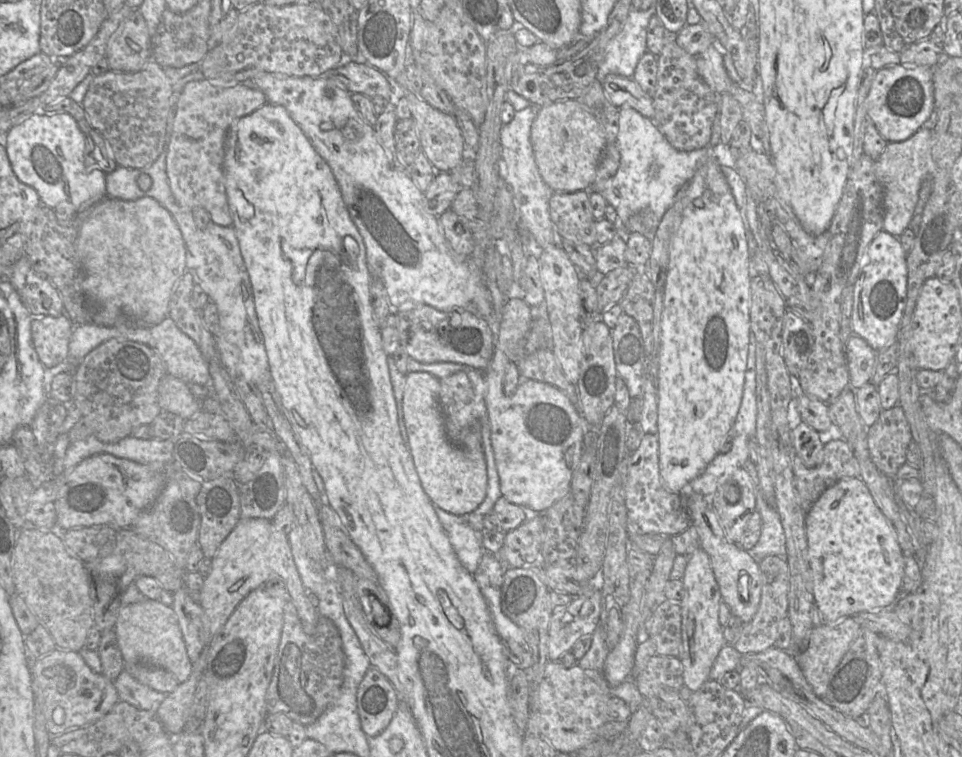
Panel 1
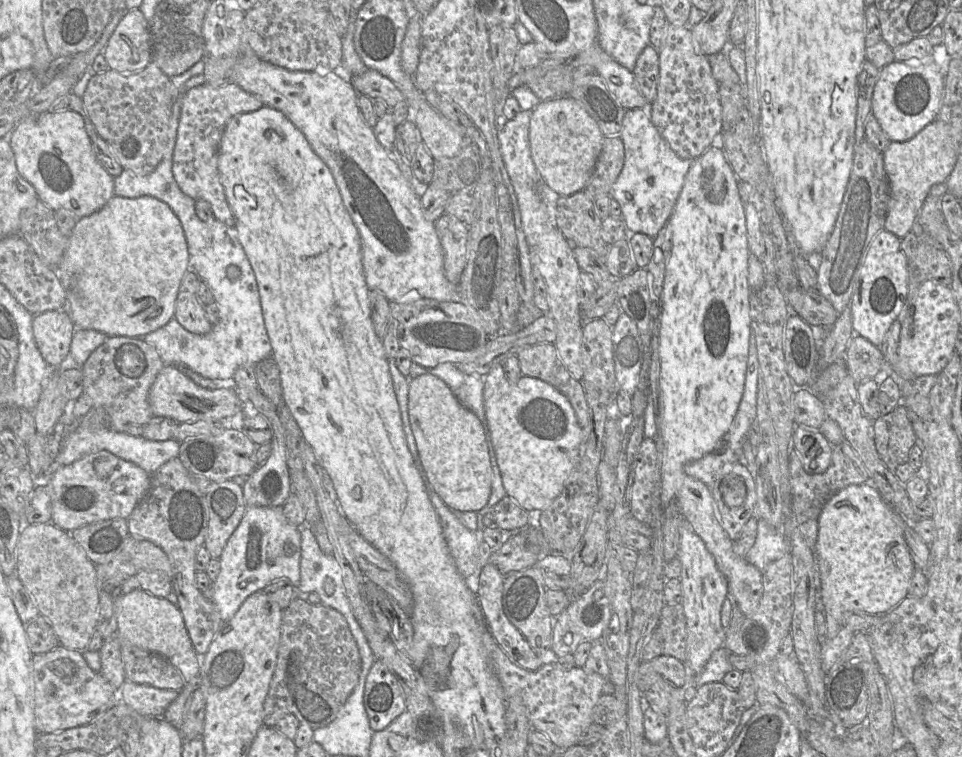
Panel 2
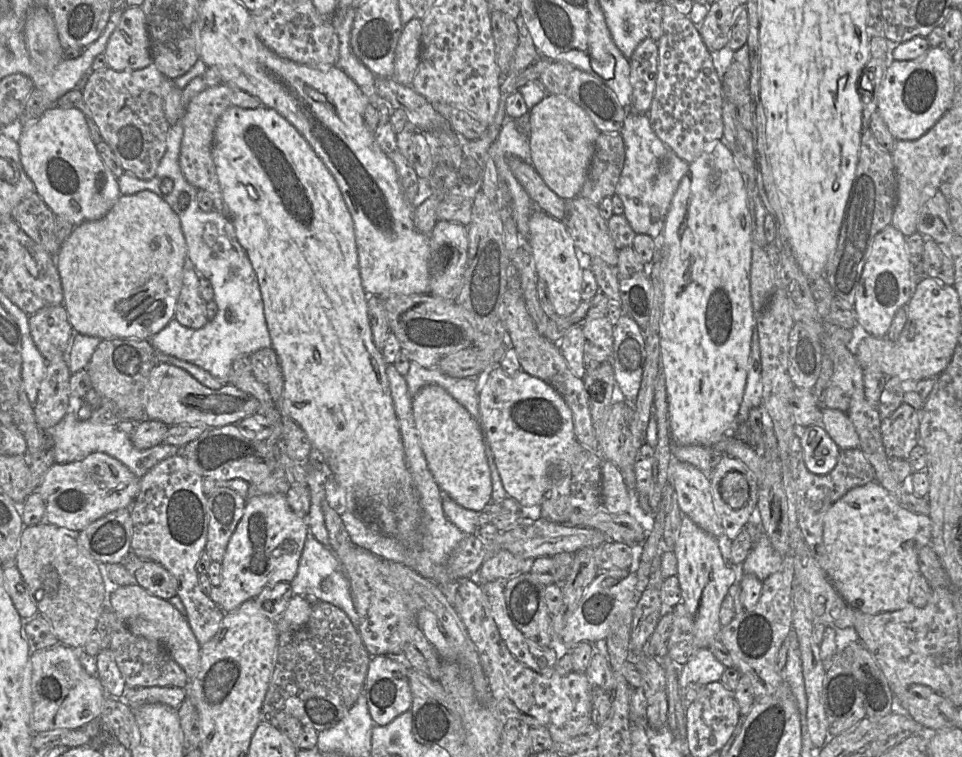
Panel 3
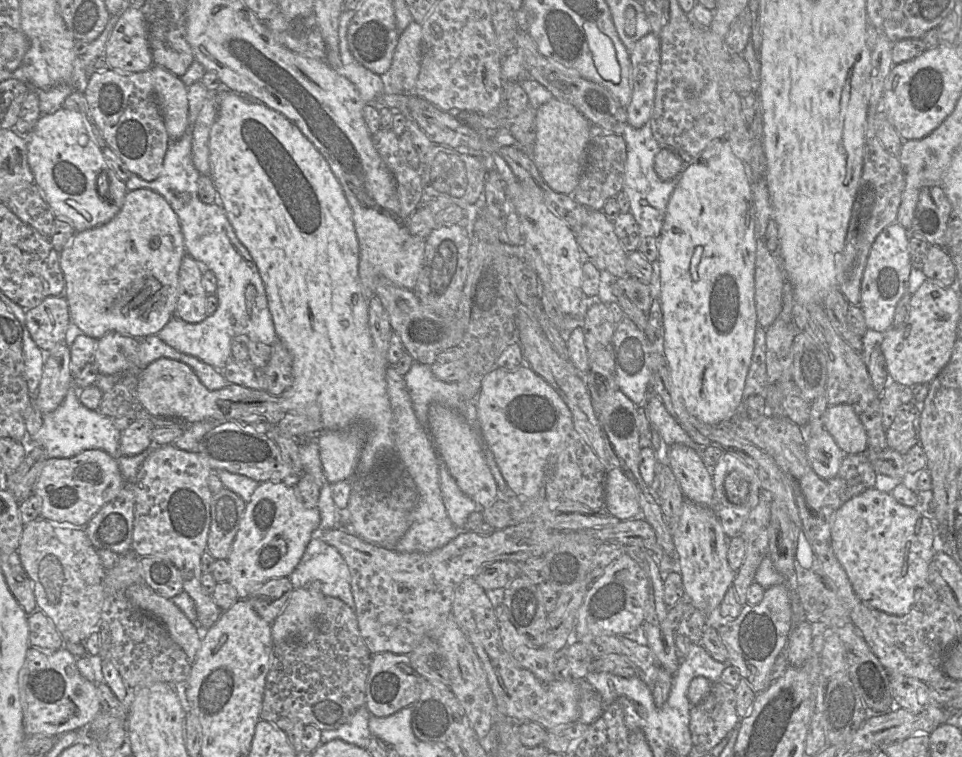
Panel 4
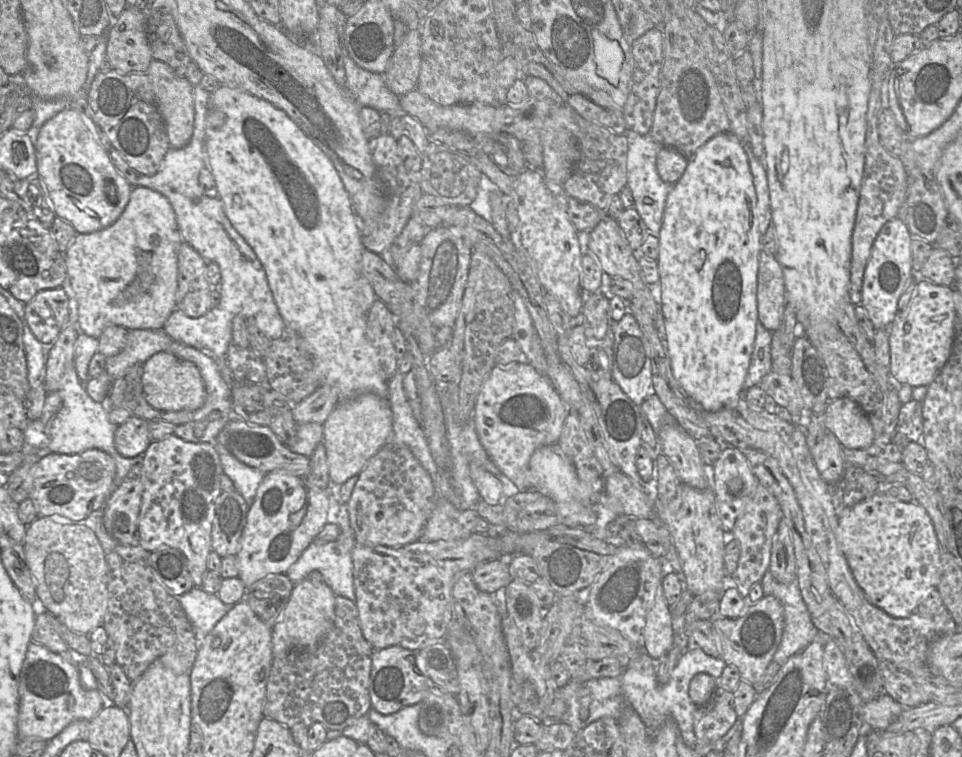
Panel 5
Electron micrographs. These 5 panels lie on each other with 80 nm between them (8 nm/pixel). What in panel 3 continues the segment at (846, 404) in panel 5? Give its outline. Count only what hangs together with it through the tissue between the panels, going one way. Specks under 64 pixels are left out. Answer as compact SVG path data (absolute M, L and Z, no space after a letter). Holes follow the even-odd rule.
M824 407L821 426L840 450L859 448L859 436L849 417L842 411Z

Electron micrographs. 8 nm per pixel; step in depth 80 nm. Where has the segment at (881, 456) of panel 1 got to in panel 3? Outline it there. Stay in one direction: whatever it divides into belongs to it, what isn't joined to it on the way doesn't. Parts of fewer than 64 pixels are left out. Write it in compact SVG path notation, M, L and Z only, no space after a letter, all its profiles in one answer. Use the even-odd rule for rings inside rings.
M903 402L891 416L881 421L881 436L888 458L908 460L912 449L919 444L920 412Z

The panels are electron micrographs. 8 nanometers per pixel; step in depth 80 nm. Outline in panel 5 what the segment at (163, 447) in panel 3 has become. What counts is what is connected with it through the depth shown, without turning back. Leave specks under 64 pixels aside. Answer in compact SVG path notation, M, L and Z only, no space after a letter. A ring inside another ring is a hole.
M74 365L66 369L62 378L62 388L47 393L42 415L28 421L23 430L24 442L22 452L37 453L43 457L48 453L77 454L88 449L98 449L109 454L115 461L115 488L127 476L131 468L140 462L142 456L126 458L115 447L116 426L109 421L108 407L105 403L95 402L86 392L85 385L77 375Z

